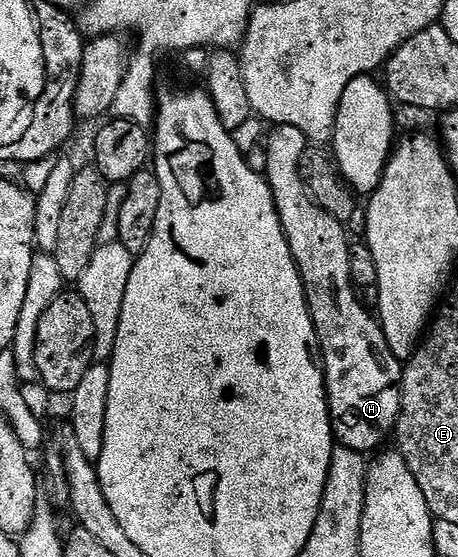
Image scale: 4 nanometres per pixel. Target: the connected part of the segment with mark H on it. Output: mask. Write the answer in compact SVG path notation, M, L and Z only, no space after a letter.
M272 126L269 129L268 143L264 146L264 167L262 167L263 173L266 175L266 181L268 187L272 190L274 196L274 204L276 205L276 211L280 217L280 223L284 229L284 235L286 240L290 244L290 252L294 256L296 261L296 267L300 273L300 279L304 285L304 295L308 301L308 307L310 308L310 316L314 320L314 328L316 329L316 340L318 343L319 353L322 355L322 365L324 367L324 387L328 390L328 414L332 418L332 433L335 441L342 446L349 446L351 450L358 450L361 452L376 452L385 445L384 441L389 441L390 435L395 431L396 421L400 415L400 381L404 375L402 369L402 362L395 358L394 352L390 352L390 344L386 344L386 336L384 335L384 329L380 326L377 315L372 314L366 307L360 303L358 290L352 285L350 274L350 252L348 251L350 245L350 238L346 231L345 223L339 222L334 216L327 214L320 205L315 201L312 195L309 194L308 187L305 185L305 177L300 172L299 160L303 152L309 146L308 137L302 132L298 132L298 128L293 126Z

